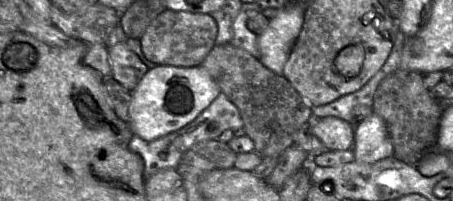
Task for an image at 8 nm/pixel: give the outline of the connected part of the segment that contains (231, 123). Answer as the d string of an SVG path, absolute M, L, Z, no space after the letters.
M221 92L189 124L150 141L134 134L129 141L128 148L142 157L144 163L143 175L147 179L159 170L167 168L176 169L182 155L194 144L205 140L217 139L225 130L241 130L242 128L243 120L237 107Z

